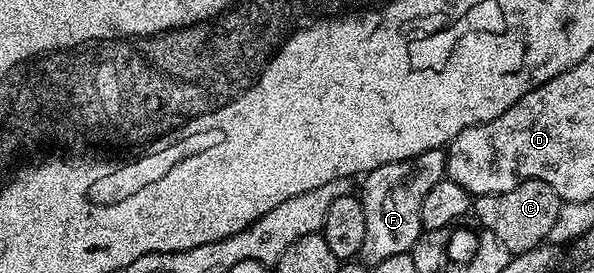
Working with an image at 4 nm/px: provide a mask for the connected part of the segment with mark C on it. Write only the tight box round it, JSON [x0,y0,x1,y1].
[474,180,561,255]

